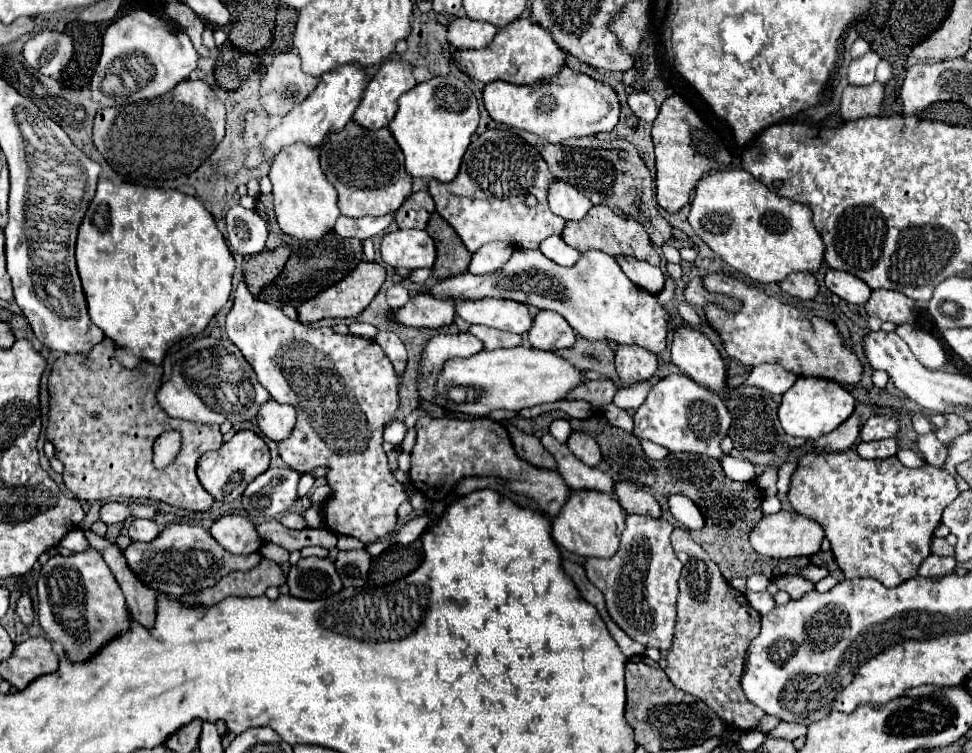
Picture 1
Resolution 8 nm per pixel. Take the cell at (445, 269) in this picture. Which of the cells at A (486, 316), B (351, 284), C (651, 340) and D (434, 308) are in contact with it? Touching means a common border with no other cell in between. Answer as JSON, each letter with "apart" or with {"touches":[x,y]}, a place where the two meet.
{"A":"apart","B":"apart","C":{"touches":[451,276]},"D":"apart"}

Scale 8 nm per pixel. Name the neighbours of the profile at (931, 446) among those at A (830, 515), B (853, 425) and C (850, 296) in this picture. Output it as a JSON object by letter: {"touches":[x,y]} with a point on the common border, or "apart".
{"A":{"touches":[934,467]},"B":"apart","C":"apart"}

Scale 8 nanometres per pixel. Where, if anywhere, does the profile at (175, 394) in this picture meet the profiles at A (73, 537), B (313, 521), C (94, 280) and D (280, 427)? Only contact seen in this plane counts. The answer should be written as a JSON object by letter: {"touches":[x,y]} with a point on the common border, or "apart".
{"A":"apart","B":"apart","C":{"touches":[166,353]},"D":{"touches":[260,407]}}

